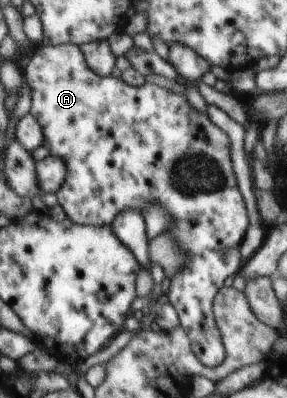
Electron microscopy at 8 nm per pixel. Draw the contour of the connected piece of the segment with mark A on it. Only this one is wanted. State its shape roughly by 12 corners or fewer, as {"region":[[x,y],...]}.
{"region":[[23,61],[76,225],[150,203],[185,256],[167,294],[204,366],[249,227],[230,139],[187,96]]}

